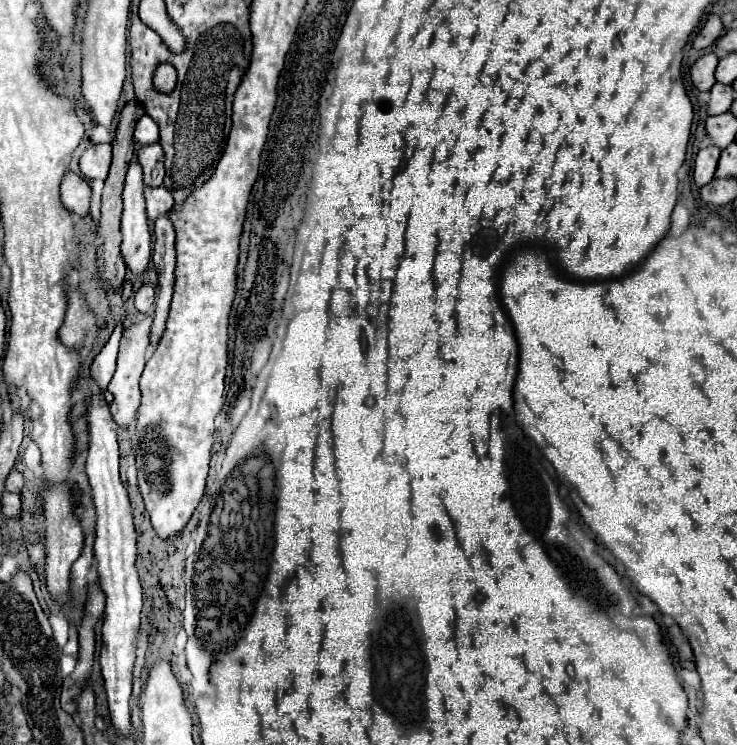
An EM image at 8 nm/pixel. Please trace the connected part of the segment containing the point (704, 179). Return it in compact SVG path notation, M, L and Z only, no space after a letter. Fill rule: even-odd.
M709 145L709 147L705 147L705 149L701 149L697 153L695 169L693 169L693 179L695 179L697 187L703 187L703 185L707 185L713 179L719 155L721 155L721 149L717 149L713 145Z

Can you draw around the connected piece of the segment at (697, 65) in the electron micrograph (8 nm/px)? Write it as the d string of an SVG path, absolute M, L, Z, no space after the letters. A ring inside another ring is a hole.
M707 53L701 59L697 59L691 67L691 81L699 91L709 91L709 87L715 85L713 69L717 67L719 57L715 53Z

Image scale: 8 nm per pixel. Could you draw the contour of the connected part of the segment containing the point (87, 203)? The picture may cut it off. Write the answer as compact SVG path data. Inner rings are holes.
M69 171L61 183L61 201L65 203L65 207L79 217L87 217L91 215L91 197L93 193L89 183Z

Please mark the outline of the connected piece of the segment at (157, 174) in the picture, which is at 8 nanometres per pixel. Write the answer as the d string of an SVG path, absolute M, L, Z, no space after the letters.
M151 143L151 145L143 145L137 153L137 161L143 167L143 181L145 185L157 187L163 185L163 177L165 177L165 165L163 165L163 149L159 143Z

